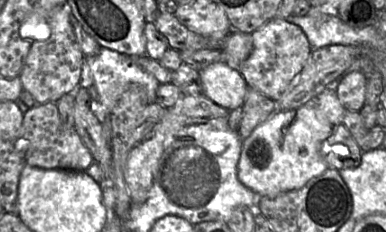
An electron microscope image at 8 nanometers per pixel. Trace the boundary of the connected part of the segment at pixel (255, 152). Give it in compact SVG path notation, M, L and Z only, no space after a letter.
M315 99L296 109L277 111L242 141L239 181L258 196L269 198L303 187L329 169L319 148L331 136L333 128L324 113L316 108Z

